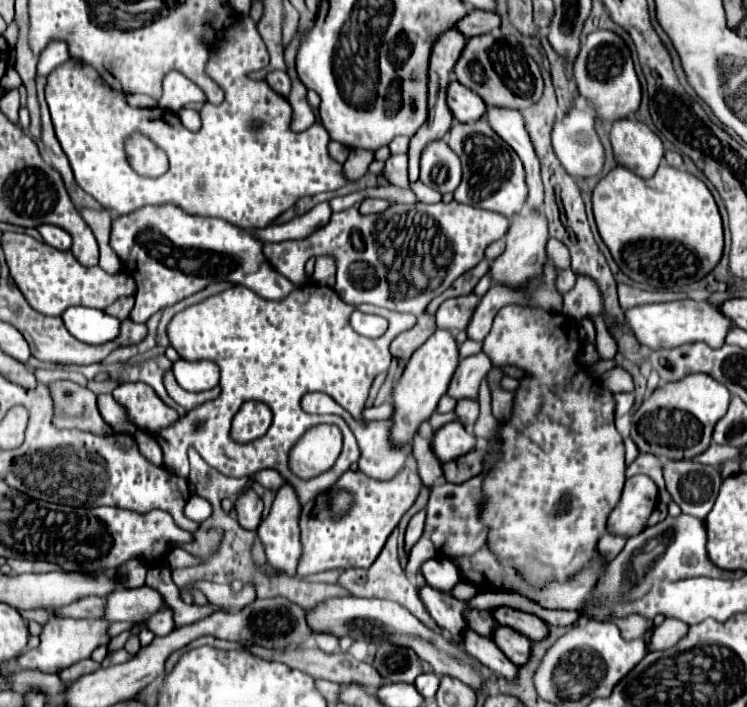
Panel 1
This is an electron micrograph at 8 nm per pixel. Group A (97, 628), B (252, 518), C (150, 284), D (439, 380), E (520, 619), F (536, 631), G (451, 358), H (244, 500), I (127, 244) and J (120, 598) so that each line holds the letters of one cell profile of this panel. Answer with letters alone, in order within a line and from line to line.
A
B H
C I
D G
E F
J

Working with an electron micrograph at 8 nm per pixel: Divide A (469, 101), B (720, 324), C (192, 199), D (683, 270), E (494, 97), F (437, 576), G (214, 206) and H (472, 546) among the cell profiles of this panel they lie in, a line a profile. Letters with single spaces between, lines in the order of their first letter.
A
B
C G
D
E
F
H

